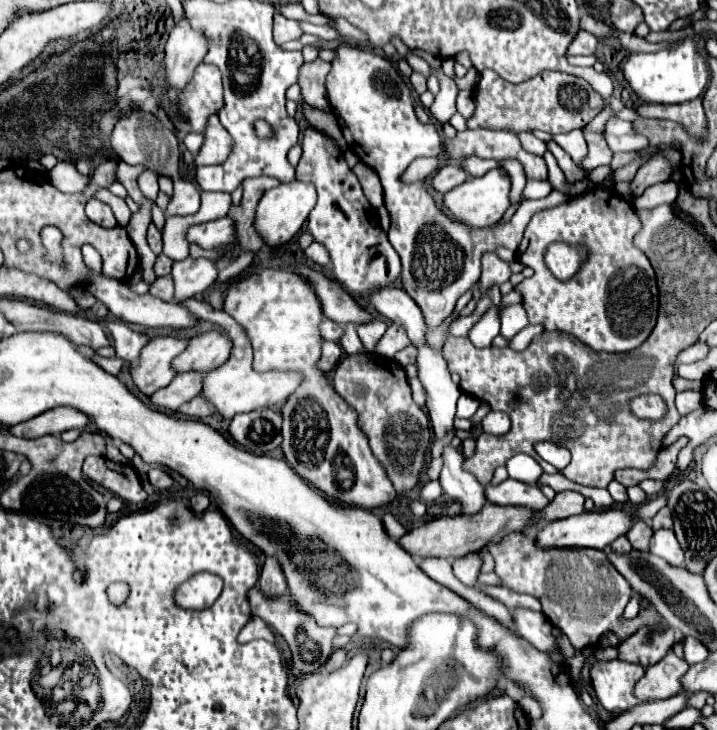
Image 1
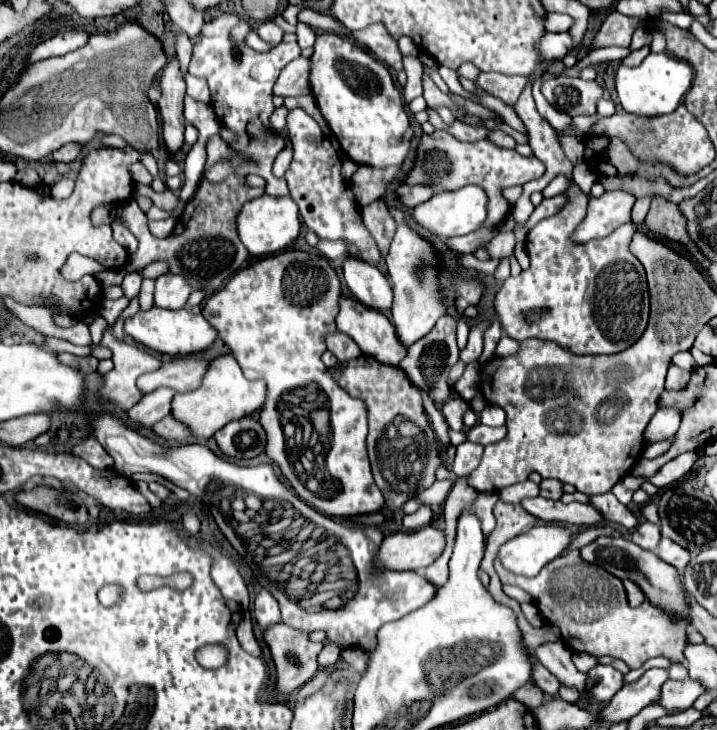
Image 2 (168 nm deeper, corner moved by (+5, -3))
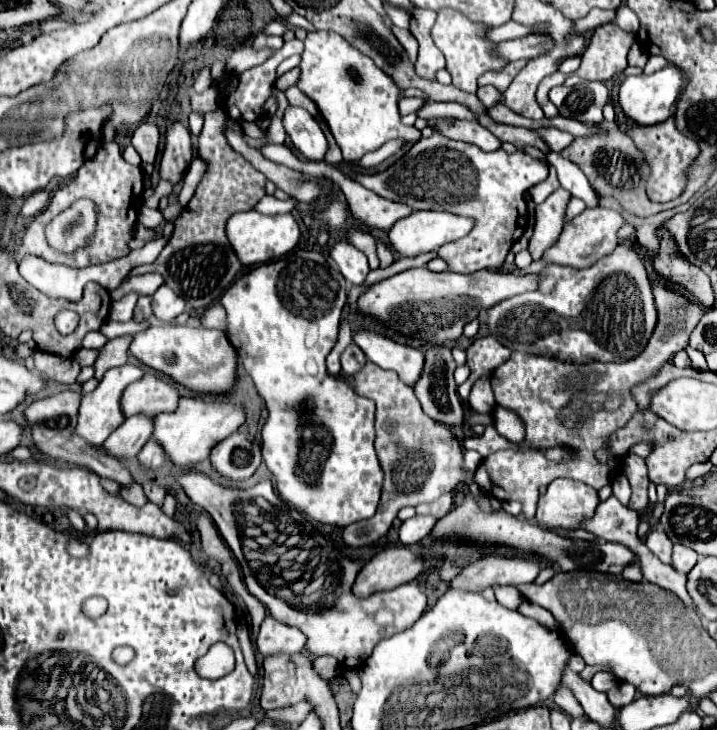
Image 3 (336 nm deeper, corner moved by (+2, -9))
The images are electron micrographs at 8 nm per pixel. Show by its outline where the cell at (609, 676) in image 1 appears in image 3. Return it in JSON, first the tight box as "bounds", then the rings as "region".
{"bounds":[592,673,618,693],"region":[[[596,673],[594,677],[592,677],[592,687],[596,689],[596,691],[602,691],[602,693],[606,693],[608,689],[612,689],[618,681],[616,681],[616,677],[614,675],[610,675],[610,673]]]}

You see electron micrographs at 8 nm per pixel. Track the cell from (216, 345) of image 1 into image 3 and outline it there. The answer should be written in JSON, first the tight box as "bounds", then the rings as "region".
{"bounds":[122,375,178,417],"region":[[[144,375],[144,379],[132,383],[122,393],[122,411],[126,417],[136,413],[158,415],[164,411],[174,411],[178,407],[178,389],[166,375]]]}

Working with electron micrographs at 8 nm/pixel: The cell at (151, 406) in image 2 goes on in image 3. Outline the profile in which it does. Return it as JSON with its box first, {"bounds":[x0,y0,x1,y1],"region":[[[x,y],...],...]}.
{"bounds":[104,415,154,457],"region":[[[132,415],[104,441],[104,449],[116,457],[134,457],[140,453],[152,433],[154,417]]]}

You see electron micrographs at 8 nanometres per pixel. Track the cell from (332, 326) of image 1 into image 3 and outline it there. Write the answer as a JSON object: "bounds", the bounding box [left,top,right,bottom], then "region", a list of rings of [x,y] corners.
{"bounds":[340,343,366,375],"region":[[[350,343],[346,347],[346,351],[340,355],[340,363],[342,363],[342,371],[346,375],[354,375],[366,363],[366,355],[362,353],[362,349],[356,343]]]}

